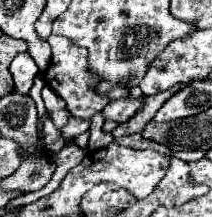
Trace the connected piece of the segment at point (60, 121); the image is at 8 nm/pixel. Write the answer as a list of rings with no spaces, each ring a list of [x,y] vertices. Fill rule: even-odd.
[[[50,86],[42,88],[42,100],[44,100],[46,112],[50,114],[50,120],[54,122],[54,126],[58,130],[62,130],[70,120],[70,112],[66,108],[66,102],[62,98],[58,98],[58,94],[54,94],[54,90],[50,90]]]

